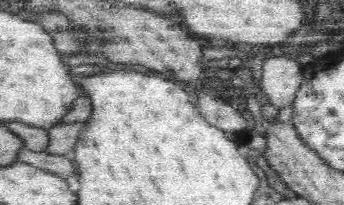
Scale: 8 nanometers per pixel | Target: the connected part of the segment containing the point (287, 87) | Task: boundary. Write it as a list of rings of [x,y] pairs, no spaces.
[[[276,53],[265,57],[262,62],[262,78],[256,92],[274,107],[293,105],[302,83],[300,68],[290,55]]]

